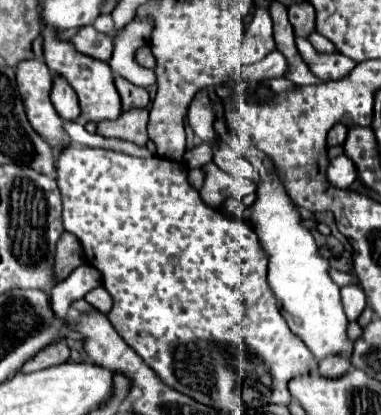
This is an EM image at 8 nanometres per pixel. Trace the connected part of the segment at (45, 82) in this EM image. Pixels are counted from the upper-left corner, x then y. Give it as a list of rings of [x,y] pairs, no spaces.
[[[30,59],[18,65],[16,71],[18,91],[22,95],[26,115],[32,127],[48,139],[50,147],[56,149],[60,139],[68,139],[62,131],[62,119],[56,113],[54,105],[50,103],[50,87],[52,87],[52,73],[46,63]]]

